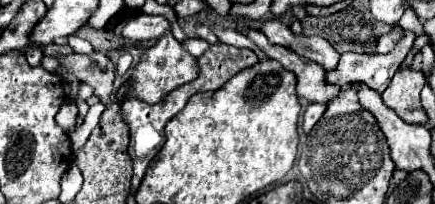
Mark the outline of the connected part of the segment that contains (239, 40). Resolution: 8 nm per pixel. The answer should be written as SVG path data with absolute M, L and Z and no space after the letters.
M215 27L213 31L215 31L215 35L219 37L221 43L229 43L233 47L247 47L247 49L252 50L258 56L260 61L268 59L265 53L253 41L247 39L243 33L237 33L237 31L231 31L231 29L223 29L223 27Z

